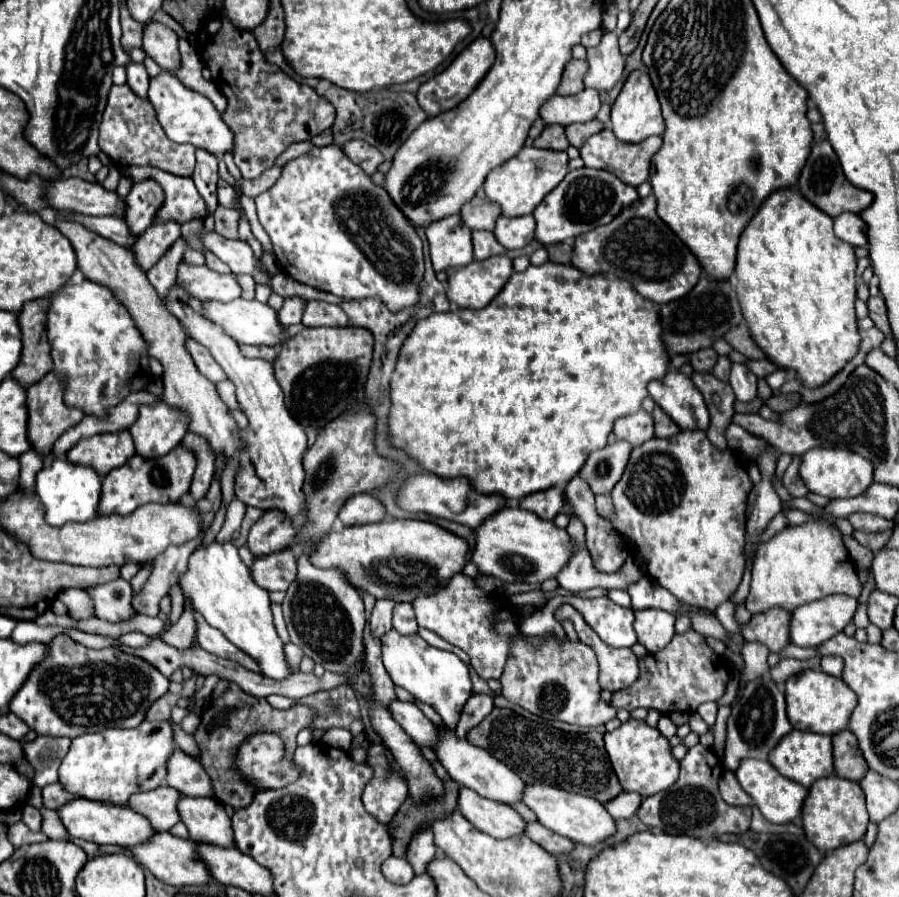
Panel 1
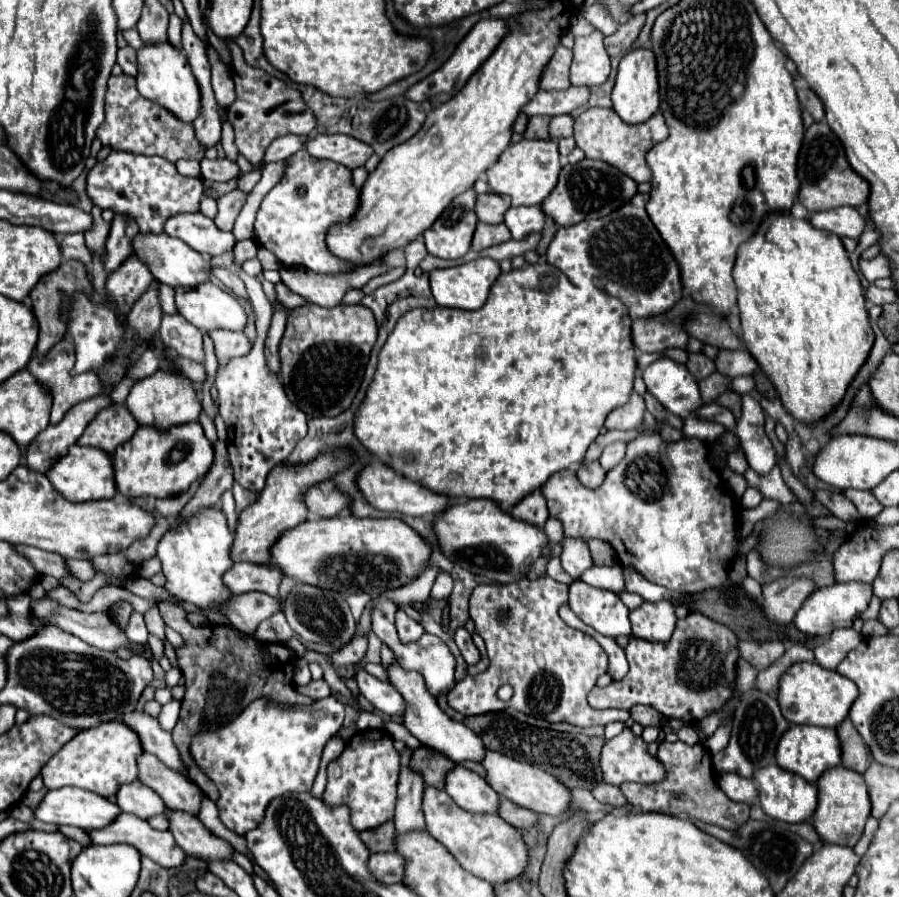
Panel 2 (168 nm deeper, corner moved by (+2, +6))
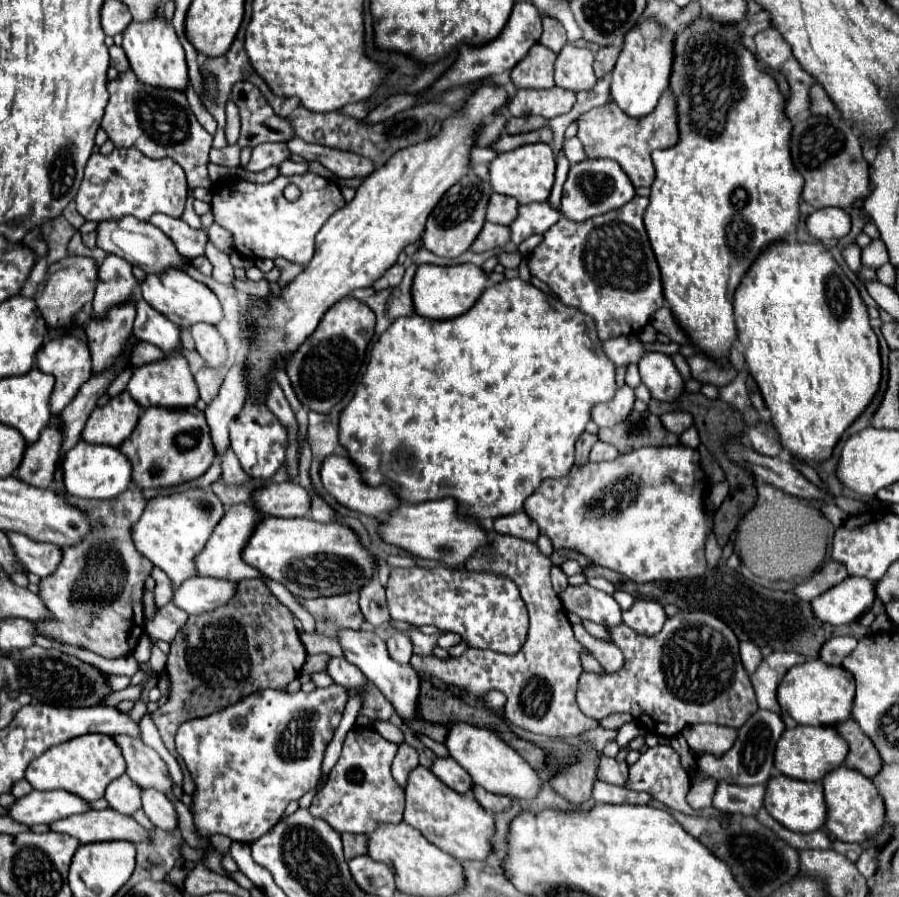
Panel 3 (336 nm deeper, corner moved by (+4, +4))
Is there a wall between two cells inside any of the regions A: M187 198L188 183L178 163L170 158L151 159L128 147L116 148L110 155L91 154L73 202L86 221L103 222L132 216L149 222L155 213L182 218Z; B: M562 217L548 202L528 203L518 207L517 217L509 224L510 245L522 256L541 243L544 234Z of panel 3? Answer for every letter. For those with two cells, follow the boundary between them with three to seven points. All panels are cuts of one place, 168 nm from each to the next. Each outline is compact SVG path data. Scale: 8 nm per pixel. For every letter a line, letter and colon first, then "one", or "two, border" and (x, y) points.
A: one
B: two, border (543, 235), (538, 233), (532, 234), (515, 247)

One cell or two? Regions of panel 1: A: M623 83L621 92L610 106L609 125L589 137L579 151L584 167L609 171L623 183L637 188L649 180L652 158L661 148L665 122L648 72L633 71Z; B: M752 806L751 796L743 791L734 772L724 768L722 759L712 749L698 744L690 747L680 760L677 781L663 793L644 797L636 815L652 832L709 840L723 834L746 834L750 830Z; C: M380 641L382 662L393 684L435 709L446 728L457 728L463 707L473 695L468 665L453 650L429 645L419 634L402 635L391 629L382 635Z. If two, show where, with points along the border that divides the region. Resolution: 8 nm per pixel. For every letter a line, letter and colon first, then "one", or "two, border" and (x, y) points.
A: two, border (608, 126), (618, 138), (627, 142), (641, 142), (651, 135), (661, 136)
B: two, border (725, 769), (720, 774), (717, 782), (720, 796), (731, 805), (751, 806)
C: one

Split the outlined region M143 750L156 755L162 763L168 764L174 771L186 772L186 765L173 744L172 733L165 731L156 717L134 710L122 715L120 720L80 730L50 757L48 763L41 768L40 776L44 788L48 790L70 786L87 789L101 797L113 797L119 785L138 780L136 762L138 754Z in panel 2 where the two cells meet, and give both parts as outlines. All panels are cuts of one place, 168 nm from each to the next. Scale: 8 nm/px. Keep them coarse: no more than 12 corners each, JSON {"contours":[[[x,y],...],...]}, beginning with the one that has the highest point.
{"contours":[[[134,710],[120,720],[144,751],[174,771],[186,765],[156,717]],[[121,720],[75,737],[41,768],[44,788],[113,797],[138,780],[138,736]]]}

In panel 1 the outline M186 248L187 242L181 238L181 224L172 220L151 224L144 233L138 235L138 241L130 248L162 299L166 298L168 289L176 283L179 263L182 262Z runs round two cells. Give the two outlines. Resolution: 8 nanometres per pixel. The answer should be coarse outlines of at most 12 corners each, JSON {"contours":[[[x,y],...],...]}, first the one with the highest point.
{"contours":[[[177,221],[154,222],[130,249],[148,271],[178,237]],[[178,237],[147,279],[162,299],[176,283],[187,242]]]}

